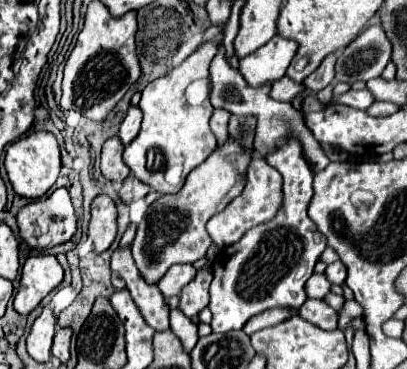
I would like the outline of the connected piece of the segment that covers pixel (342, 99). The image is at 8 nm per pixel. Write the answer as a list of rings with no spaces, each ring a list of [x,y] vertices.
[[[350,89],[344,95],[336,95],[334,101],[342,103],[342,105],[348,105],[348,107],[356,107],[356,109],[368,109],[376,99],[368,89],[362,89],[362,91],[352,91]]]

